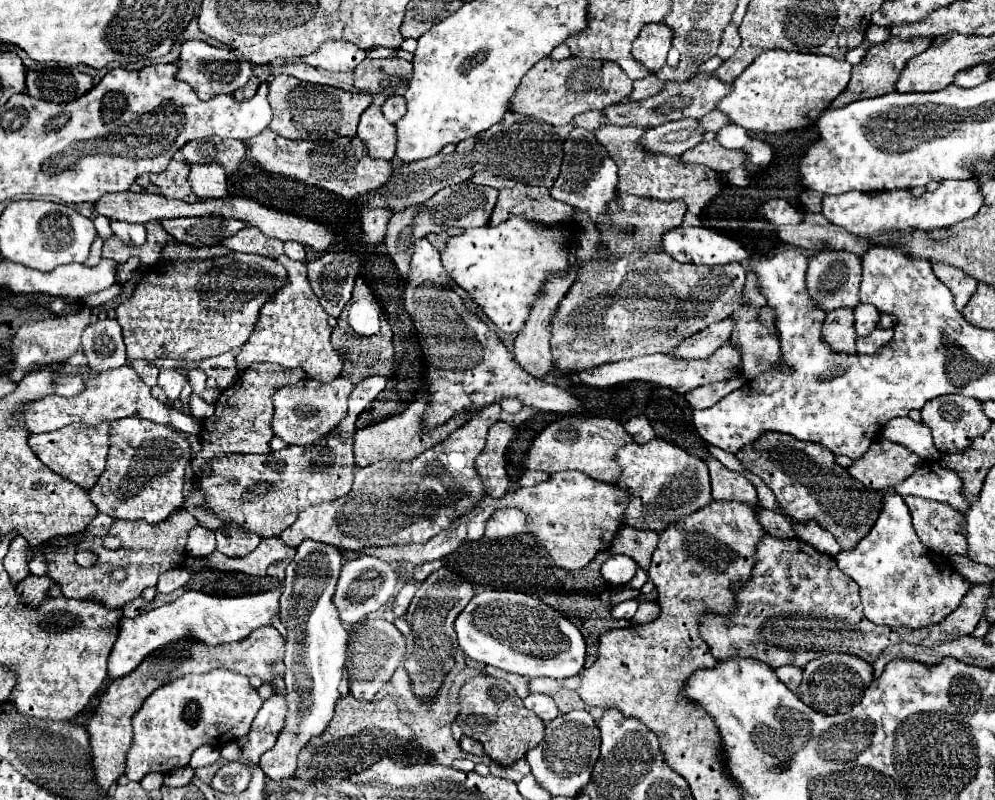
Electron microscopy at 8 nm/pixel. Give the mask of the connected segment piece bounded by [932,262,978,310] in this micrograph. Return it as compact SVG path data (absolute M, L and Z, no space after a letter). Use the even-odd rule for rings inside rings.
M932 262L932 270L938 276L938 280L950 288L950 292L954 294L956 308L962 310L966 306L966 302L970 300L970 296L976 292L978 280L968 276L964 270L948 266L944 262Z

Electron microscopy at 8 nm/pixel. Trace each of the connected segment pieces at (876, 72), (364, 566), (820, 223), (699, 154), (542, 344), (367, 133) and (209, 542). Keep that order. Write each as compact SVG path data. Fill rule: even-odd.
M890 36L888 42L880 44L880 46L872 46L870 52L866 54L866 58L856 64L852 68L852 78L848 88L832 102L832 108L840 108L846 106L854 100L862 100L862 98L876 98L876 96L884 96L888 92L896 90L896 82L900 78L900 72L904 70L906 62L914 56L918 56L920 52L924 52L928 46L932 44L932 38L914 38L914 40L900 40L896 36Z
M364 556L364 558L344 562L340 568L336 592L332 596L332 602L340 614L340 622L356 624L356 622L364 620L370 612L382 608L396 594L396 584L398 584L396 572L390 568L390 564L386 564L378 558Z
M810 214L802 224L796 226L778 226L776 236L784 244L792 244L810 252L818 250L852 250L854 254L862 254L868 248L868 242L852 240L850 234L828 222L822 214Z
M716 140L702 142L700 146L684 152L680 156L682 162L694 162L704 164L716 172L730 172L732 168L744 168L744 154L736 150L728 150L720 146Z
M570 266L566 276L554 276L546 282L544 286L544 294L540 296L540 300L536 302L536 306L532 308L532 314L524 326L524 330L516 336L514 340L514 356L516 356L516 362L528 370L528 374L532 374L534 378L544 378L548 374L550 368L554 368L554 362L552 362L552 354L550 354L550 334L548 334L548 326L552 322L552 312L556 312L556 306L560 304L560 298L564 298L564 294L568 292L568 288L572 286L572 282L576 282L576 266Z
M372 104L364 110L360 124L358 124L358 138L364 142L366 152L370 158L380 160L394 160L396 148L396 132L394 124L390 124L384 116L380 106Z
M196 526L194 530L190 530L190 536L188 536L188 552L192 556L206 556L206 554L212 554L216 550L216 538L214 538L214 532L202 528L202 526Z

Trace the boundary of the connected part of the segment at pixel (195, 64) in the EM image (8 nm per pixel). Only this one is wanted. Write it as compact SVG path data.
M188 40L180 48L176 80L190 84L192 90L200 96L200 100L208 100L216 94L232 94L234 90L244 88L250 76L252 76L252 66L248 62L238 60L230 50L214 48L204 40Z

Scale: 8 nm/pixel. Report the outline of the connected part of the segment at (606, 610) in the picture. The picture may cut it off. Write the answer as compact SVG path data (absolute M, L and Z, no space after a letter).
M518 534L514 538L500 538L500 540L488 540L488 538L480 538L476 542L464 542L458 546L458 550L454 550L452 554L444 556L444 564L446 568L450 568L452 572L456 572L458 576L462 576L466 582L470 582L474 588L492 588L492 590L514 590L514 592L522 592L522 594L530 594L534 598L540 598L542 602L546 602L548 606L552 606L554 610L560 610L560 614L564 614L568 620L574 622L574 626L578 630L582 630L582 636L586 640L586 664L590 666L596 660L596 652L598 652L598 634L612 630L612 628L626 628L628 622L624 620L616 620L612 616L612 606L608 602L604 602L600 598L600 594L604 590L608 590L608 582L604 582L602 574L600 574L600 566L604 562L604 558L608 556L608 552L604 554L596 554L596 558L578 572L566 572L560 570L552 558L548 558L548 554L544 550L540 550L532 538L528 534Z

